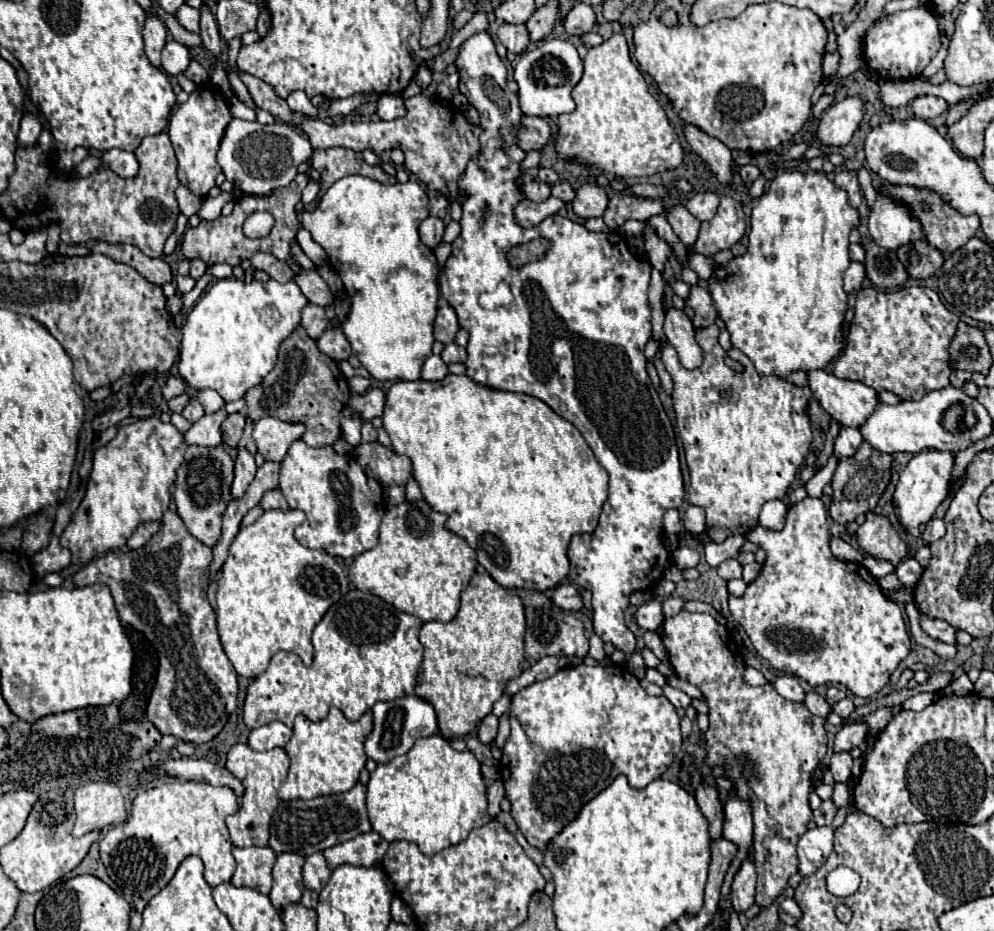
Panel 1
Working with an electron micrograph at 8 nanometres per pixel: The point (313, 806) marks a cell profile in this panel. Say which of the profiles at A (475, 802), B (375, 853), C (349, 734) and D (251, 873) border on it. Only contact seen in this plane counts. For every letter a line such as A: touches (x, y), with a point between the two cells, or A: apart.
A: touches (367, 809)
B: touches (347, 839)
C: touches (321, 795)
D: touches (273, 849)

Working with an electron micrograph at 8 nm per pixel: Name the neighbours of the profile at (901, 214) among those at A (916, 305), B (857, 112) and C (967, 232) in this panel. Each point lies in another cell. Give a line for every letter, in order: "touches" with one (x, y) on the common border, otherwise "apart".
A: apart
B: apart
C: touches (906, 209)

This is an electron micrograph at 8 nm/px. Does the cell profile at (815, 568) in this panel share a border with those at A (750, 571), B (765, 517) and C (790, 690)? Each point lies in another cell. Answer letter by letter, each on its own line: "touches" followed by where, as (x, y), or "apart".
A: touches (757, 575)
B: touches (772, 530)
C: touches (788, 674)

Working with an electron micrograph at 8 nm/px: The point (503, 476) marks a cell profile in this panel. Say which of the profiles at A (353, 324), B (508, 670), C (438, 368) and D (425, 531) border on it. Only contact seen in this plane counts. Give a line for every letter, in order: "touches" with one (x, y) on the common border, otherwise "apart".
A: touches (404, 380)
B: touches (499, 583)
C: touches (434, 381)
D: touches (450, 529)

